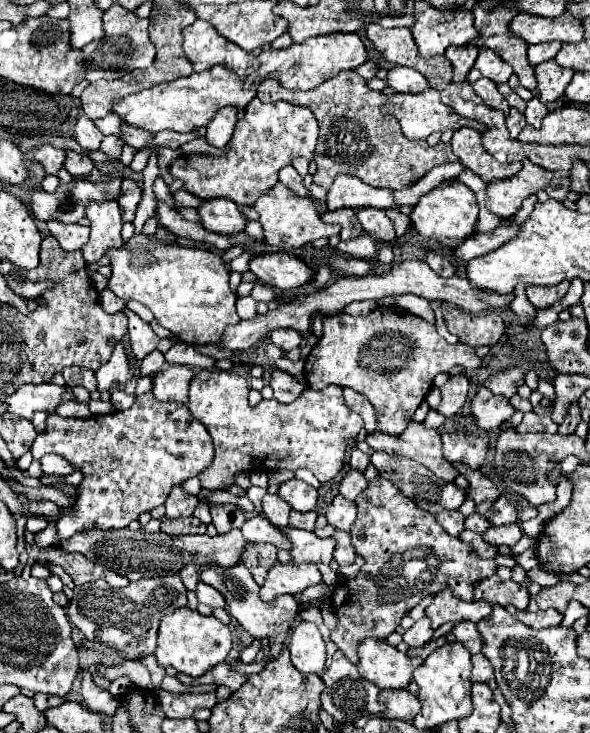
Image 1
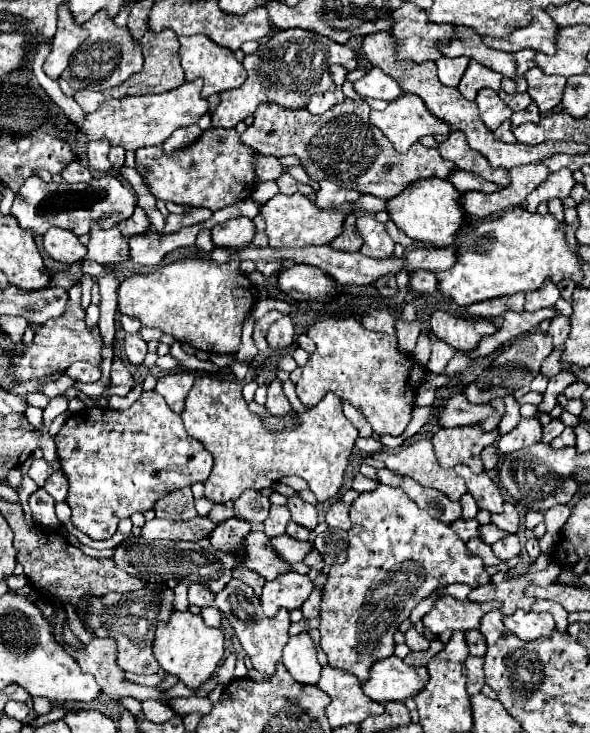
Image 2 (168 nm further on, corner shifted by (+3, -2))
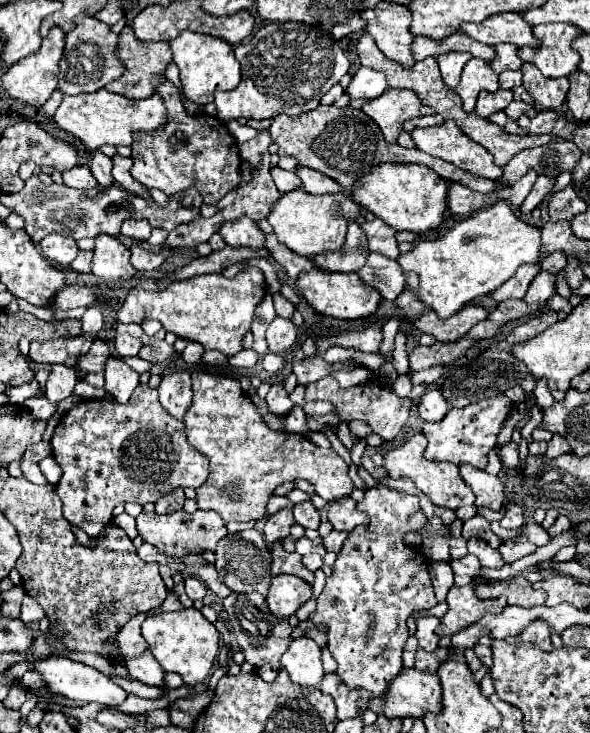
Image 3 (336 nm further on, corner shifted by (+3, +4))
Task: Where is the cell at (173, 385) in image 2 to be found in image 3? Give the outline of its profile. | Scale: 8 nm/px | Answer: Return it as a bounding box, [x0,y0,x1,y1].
[159,371,191,421]

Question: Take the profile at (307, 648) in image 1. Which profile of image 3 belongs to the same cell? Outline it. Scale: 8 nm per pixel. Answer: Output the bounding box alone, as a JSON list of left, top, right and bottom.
[281,639,323,687]

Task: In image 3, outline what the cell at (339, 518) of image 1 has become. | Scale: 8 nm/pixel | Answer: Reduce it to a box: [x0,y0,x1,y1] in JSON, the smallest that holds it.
[327,497,367,531]

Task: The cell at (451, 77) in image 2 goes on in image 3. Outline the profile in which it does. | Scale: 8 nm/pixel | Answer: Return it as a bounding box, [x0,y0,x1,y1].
[437,53,471,89]

